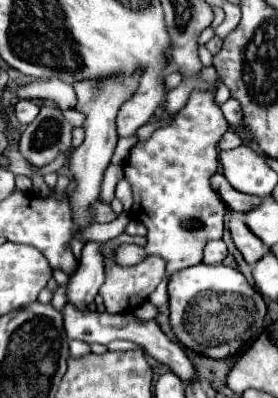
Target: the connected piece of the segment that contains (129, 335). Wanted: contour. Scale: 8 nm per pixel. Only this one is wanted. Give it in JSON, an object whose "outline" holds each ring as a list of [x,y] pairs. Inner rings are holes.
{"outline":[[[67,303],[63,307],[63,317],[65,317],[65,331],[67,331],[67,337],[69,339],[79,339],[79,341],[85,341],[85,343],[101,343],[101,345],[109,345],[111,341],[115,339],[125,339],[125,341],[133,341],[137,345],[141,345],[145,349],[145,353],[153,355],[159,363],[167,365],[177,377],[181,377],[183,381],[191,381],[195,379],[195,367],[193,363],[189,361],[185,349],[177,343],[177,341],[171,341],[159,327],[157,319],[151,319],[151,321],[141,321],[137,319],[133,313],[119,313],[119,315],[111,315],[107,311],[99,313],[99,311],[91,311],[91,309],[85,309],[85,311],[79,311],[75,305]]]}

